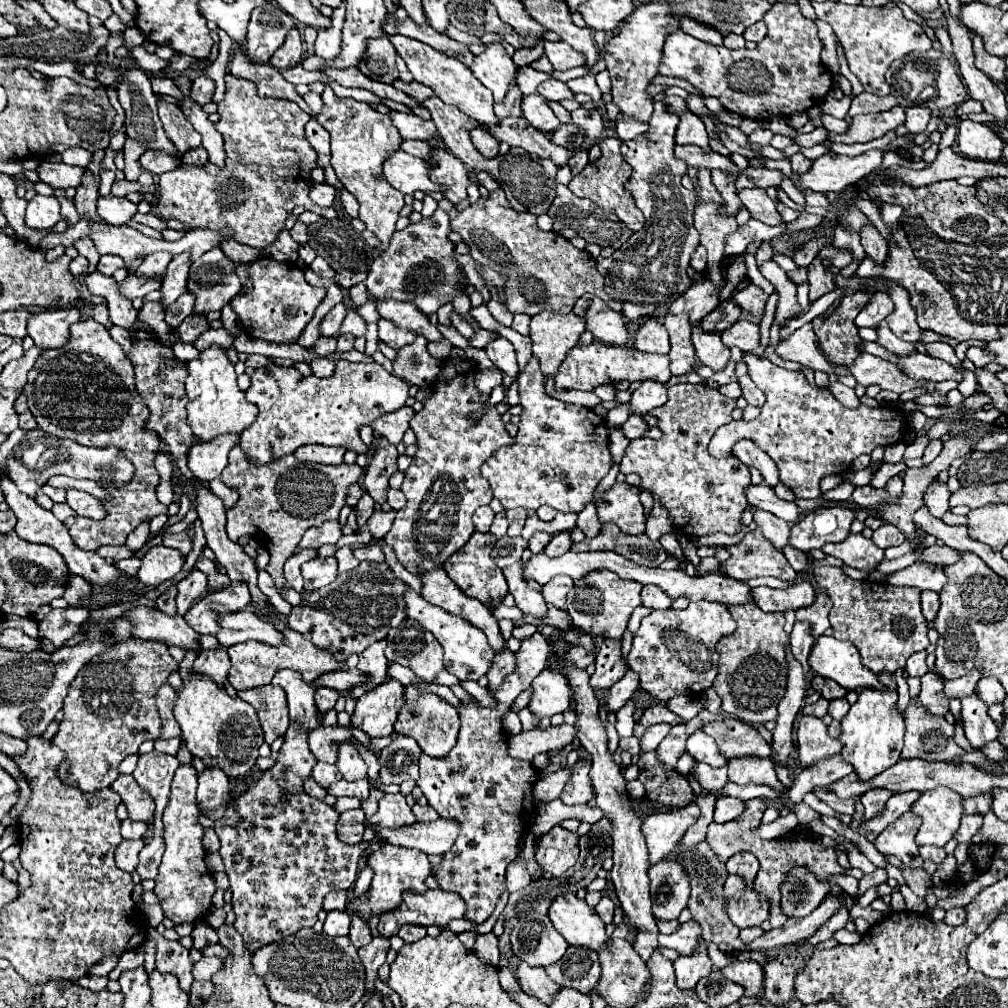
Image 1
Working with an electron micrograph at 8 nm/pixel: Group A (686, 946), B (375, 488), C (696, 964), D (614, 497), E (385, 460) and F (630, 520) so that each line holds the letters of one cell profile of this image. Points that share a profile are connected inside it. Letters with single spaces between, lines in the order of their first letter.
A
B E
C
D F

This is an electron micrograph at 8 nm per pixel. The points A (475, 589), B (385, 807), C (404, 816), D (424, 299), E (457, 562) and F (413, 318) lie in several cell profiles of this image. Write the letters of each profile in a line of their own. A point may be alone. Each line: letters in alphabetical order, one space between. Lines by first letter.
A E
B C
D
F

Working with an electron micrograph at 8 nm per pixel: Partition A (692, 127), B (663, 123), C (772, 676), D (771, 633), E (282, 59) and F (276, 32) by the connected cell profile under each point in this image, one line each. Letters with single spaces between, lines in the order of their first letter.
A
B
C D
E
F

